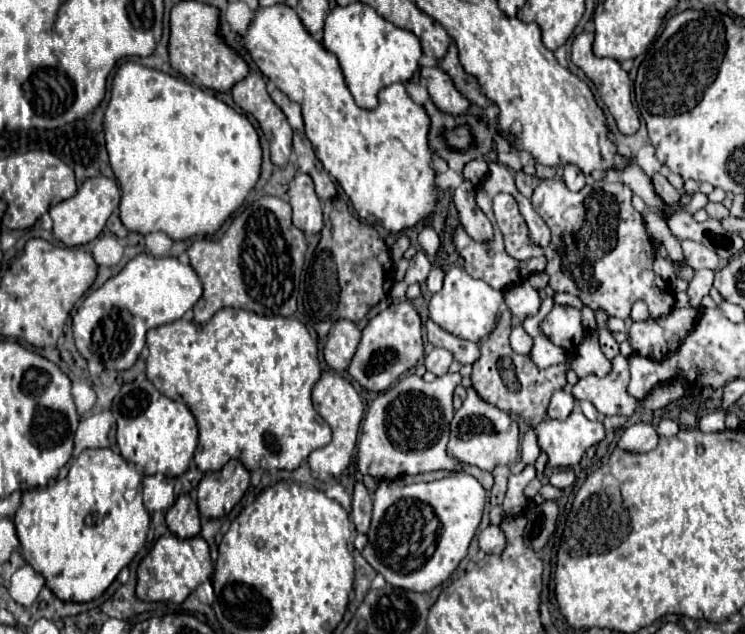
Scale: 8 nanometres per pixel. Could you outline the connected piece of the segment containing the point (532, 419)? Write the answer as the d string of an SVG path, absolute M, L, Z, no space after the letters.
M505 310L499 316L499 322L491 336L481 342L481 356L473 364L473 388L477 394L487 400L489 404L501 408L503 412L517 414L527 422L527 428L535 428L539 422L543 422L551 394L555 390L565 388L565 370L567 364L555 364L549 368L537 368L529 356L513 352L509 346L509 332L511 332L511 312Z

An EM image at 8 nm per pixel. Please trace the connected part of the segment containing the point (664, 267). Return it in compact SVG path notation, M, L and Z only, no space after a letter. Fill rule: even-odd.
M657 258L653 270L655 270L655 274L661 276L665 282L673 282L673 280L675 280L675 272L673 272L671 264L669 264L665 258Z

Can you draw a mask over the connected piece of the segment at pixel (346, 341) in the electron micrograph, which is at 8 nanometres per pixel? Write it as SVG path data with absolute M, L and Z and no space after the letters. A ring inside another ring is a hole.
M337 320L325 344L325 362L329 364L329 368L343 372L349 366L359 340L361 330L355 326L355 322Z

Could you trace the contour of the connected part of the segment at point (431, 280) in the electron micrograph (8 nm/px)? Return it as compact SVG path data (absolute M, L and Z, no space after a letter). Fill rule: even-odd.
M433 268L431 270L431 274L429 274L429 278L427 278L427 290L431 292L431 294L435 294L435 292L439 292L441 290L441 284L443 284L443 270L439 270L439 268Z

